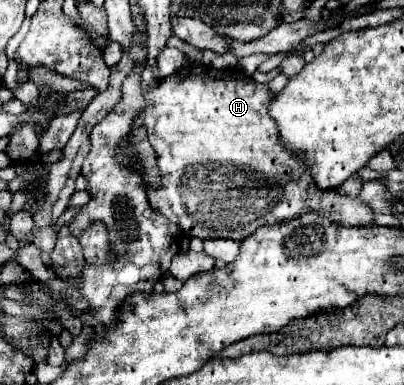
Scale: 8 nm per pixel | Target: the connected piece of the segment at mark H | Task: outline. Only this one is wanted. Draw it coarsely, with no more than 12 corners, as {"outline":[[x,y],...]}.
{"outline":[[186,66],[144,92],[150,206],[202,240],[312,210],[372,224],[280,146],[272,92]]}

